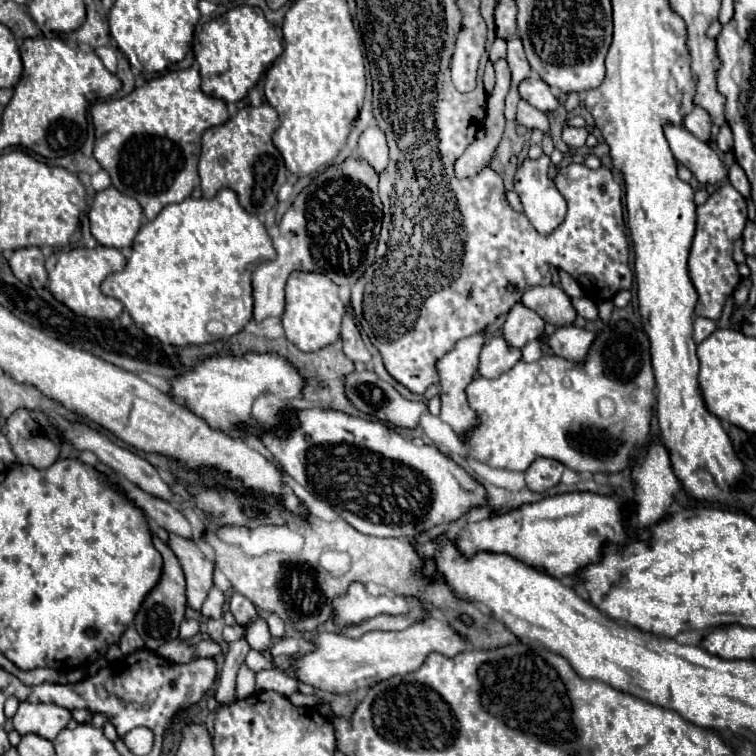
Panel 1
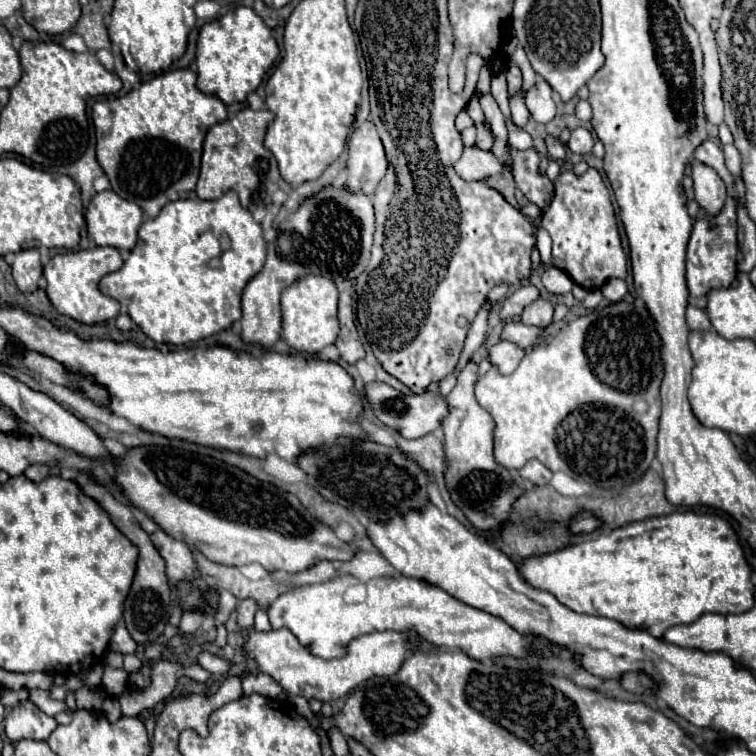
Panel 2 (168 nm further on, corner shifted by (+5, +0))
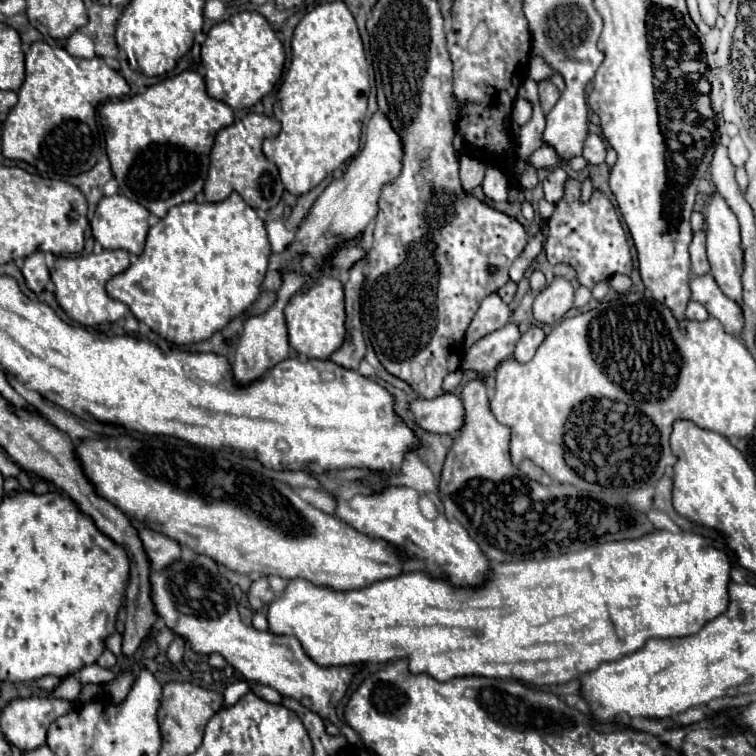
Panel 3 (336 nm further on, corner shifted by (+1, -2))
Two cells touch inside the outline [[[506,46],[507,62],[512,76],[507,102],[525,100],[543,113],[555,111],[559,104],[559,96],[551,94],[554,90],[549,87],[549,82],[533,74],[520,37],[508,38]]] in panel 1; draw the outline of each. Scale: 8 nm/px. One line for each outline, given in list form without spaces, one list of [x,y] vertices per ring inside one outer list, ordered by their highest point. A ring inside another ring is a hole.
[[[520,37],[508,38],[506,46],[507,62],[512,76],[511,89],[509,90],[509,94],[507,94],[507,102],[520,102],[522,98],[519,95],[518,84],[521,80],[524,80],[525,78],[528,78],[529,75],[532,75],[533,71],[526,58]]]
[[[536,74],[521,80],[518,84],[518,91],[522,100],[543,113],[553,112],[558,107],[559,96],[557,94],[553,96],[551,92],[554,90],[549,87],[549,82],[541,80]]]

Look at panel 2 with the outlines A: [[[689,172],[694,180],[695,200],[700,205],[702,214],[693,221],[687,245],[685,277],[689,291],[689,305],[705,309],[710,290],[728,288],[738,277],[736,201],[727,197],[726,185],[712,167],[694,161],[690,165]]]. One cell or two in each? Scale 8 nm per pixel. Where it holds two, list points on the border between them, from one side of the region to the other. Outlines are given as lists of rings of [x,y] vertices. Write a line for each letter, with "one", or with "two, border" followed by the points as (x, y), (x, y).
A: two, border (727, 197), (723, 208), (716, 215), (708, 216), (702, 214)

